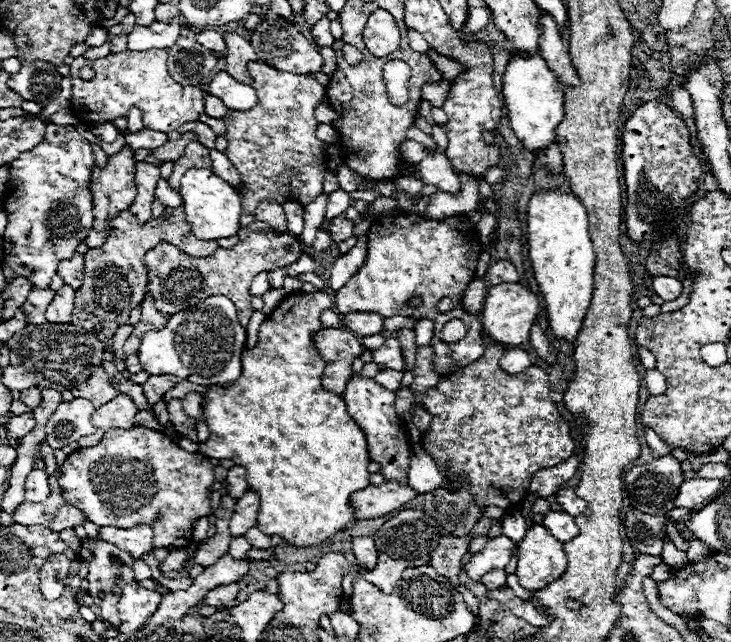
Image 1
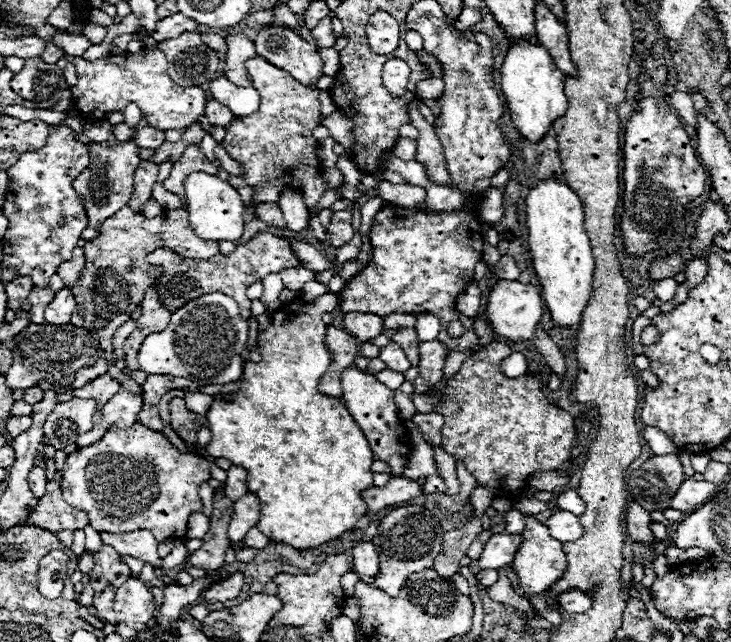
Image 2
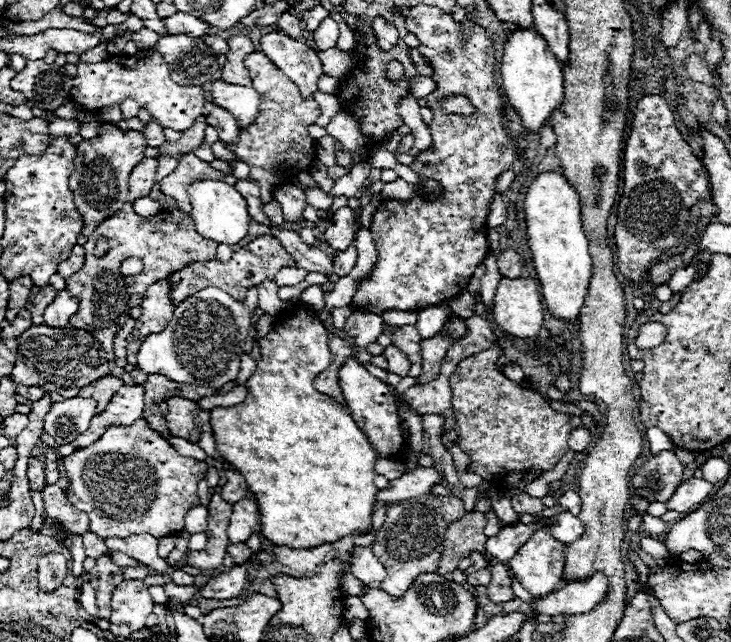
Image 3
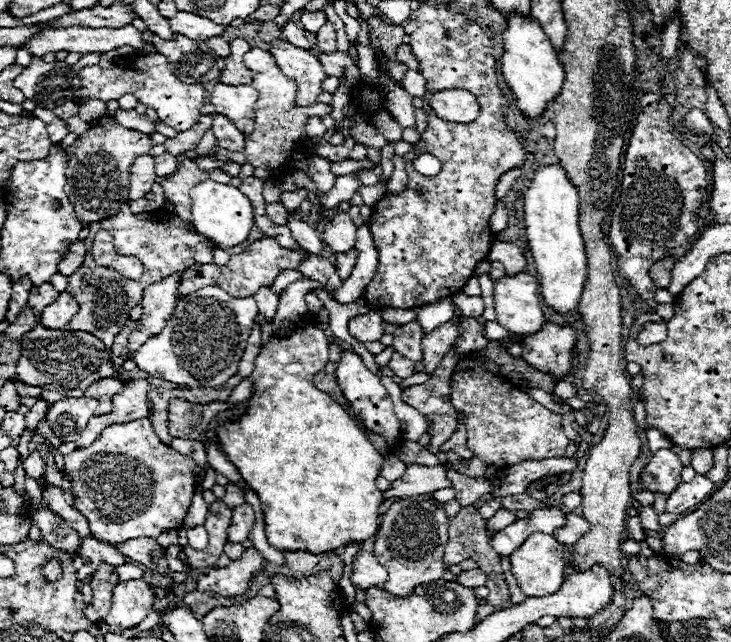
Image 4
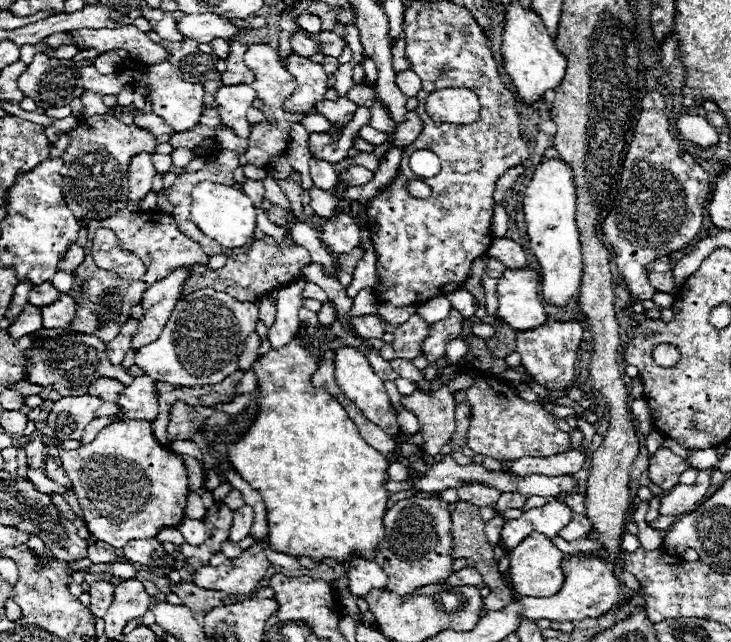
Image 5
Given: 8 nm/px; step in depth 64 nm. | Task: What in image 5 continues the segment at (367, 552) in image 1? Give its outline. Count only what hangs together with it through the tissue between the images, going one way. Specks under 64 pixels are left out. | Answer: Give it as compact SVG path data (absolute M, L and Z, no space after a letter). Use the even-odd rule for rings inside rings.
M354 556L350 568L350 584L348 584L354 596L366 596L374 588L384 590L386 582L388 582L386 572L374 560Z

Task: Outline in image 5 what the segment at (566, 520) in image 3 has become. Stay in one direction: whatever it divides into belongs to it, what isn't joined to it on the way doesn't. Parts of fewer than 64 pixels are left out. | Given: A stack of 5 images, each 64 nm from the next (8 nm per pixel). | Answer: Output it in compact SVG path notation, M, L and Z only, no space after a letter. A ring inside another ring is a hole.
M572 514L570 516L570 524L566 528L562 528L562 532L558 532L558 536L564 538L566 542L574 542L574 540L586 536L590 530L592 530L592 522L586 516Z

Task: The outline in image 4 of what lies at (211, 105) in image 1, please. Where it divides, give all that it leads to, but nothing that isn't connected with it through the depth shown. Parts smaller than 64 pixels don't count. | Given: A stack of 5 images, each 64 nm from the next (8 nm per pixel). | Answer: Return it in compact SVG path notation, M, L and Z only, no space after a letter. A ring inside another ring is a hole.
M214 112L212 130L220 148L226 148L232 152L238 152L240 148L244 148L244 134L238 132L238 128L228 120L228 116Z

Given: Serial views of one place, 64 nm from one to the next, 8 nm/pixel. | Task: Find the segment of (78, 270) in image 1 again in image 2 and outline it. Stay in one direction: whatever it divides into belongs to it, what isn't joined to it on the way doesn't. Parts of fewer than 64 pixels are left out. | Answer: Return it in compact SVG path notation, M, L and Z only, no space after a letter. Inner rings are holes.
M76 246L72 258L58 266L58 276L66 282L66 286L72 286L74 282L78 282L82 268L84 268L84 250Z

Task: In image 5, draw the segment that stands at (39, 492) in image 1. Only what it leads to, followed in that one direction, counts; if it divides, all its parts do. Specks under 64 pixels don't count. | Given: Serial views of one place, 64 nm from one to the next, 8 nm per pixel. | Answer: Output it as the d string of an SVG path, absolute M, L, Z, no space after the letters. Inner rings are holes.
M40 438L26 442L26 456L28 456L28 466L30 468L44 468L46 460L46 450Z

